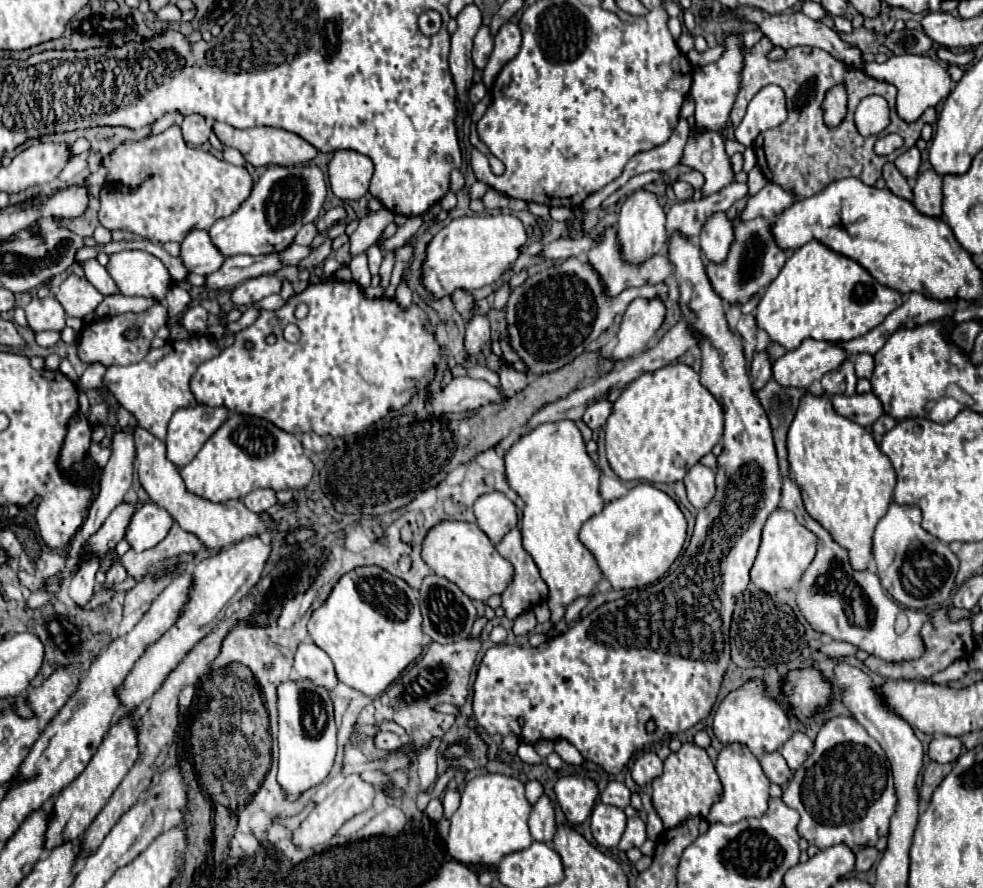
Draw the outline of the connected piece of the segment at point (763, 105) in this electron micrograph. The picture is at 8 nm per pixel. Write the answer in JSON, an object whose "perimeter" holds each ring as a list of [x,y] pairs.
{"perimeter":[[[766,85],[748,103],[746,115],[740,127],[736,129],[736,139],[742,145],[750,147],[758,137],[760,129],[778,127],[780,123],[786,121],[786,117],[788,117],[788,111],[786,111],[782,89],[778,85]]]}

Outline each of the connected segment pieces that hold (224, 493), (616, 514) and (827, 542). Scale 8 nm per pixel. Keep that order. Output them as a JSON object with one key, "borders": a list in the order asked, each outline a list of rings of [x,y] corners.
{"borders":[[[[232,413],[204,443],[194,461],[180,469],[186,489],[214,503],[242,499],[258,487],[274,491],[302,489],[310,483],[312,473],[314,465],[304,453],[298,435],[286,433],[266,419],[242,413]]],[[[638,483],[624,497],[606,503],[602,513],[590,517],[580,529],[580,541],[594,555],[602,575],[610,581],[614,589],[634,589],[658,581],[668,571],[668,567],[676,561],[686,541],[686,519],[680,507],[676,505],[676,501],[668,497],[664,491],[652,487],[650,483]]],[[[782,479],[782,507],[792,511],[804,527],[812,529],[818,535],[816,557],[808,565],[806,573],[802,575],[800,583],[794,589],[798,609],[804,615],[804,619],[808,621],[808,625],[816,633],[826,633],[834,641],[852,643],[860,651],[874,655],[874,657],[888,661],[888,663],[912,661],[912,659],[922,657],[926,647],[922,645],[920,627],[928,619],[926,611],[906,609],[908,627],[904,633],[898,633],[896,631],[896,617],[902,609],[886,595],[876,573],[872,573],[868,569],[864,569],[864,571],[852,569],[846,549],[842,549],[842,545],[838,545],[832,539],[832,535],[806,513],[804,505],[802,505],[800,489],[796,487],[796,483],[792,479]]]]}

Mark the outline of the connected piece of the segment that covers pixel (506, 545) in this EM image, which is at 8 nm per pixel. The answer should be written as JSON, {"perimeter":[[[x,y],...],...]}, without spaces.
{"perimeter":[[[510,529],[496,545],[496,551],[514,567],[512,583],[502,593],[502,609],[508,619],[516,619],[548,599],[548,585],[542,581],[534,559],[522,547],[520,529]]]}

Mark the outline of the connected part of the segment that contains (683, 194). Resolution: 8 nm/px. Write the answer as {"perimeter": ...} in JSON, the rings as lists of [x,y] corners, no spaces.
{"perimeter":[[[676,181],[676,183],[674,183],[674,193],[676,193],[676,199],[678,199],[678,201],[688,201],[688,199],[692,199],[692,195],[694,195],[694,187],[688,185],[688,183]]]}

